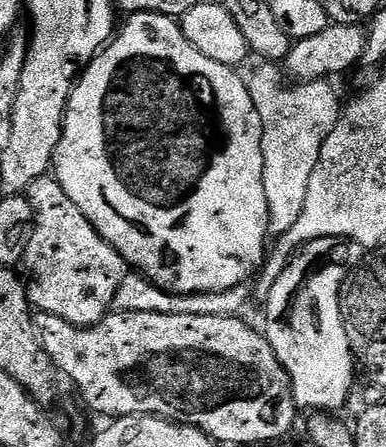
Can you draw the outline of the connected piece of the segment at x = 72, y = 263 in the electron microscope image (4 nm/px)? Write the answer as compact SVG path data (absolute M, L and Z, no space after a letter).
M56 176L35 179L27 190L33 208L33 233L27 243L23 269L29 272L29 303L34 310L59 315L72 325L99 323L113 309L115 291L127 272L125 260L95 231L95 227L67 199Z

